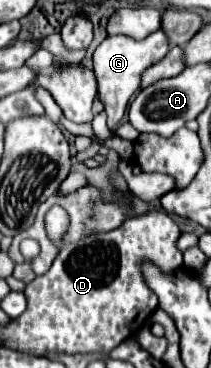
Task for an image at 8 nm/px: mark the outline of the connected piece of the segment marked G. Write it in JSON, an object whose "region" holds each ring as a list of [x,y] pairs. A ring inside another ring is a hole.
{"region":[[[163,29],[147,35],[141,41],[135,41],[131,37],[125,35],[113,35],[107,37],[93,53],[93,61],[95,61],[95,77],[97,77],[97,89],[99,89],[99,99],[105,105],[107,111],[107,127],[109,131],[115,131],[119,121],[125,115],[127,103],[129,99],[141,89],[141,75],[145,69],[149,69],[151,65],[159,63],[169,51],[169,39],[167,33]]]}

